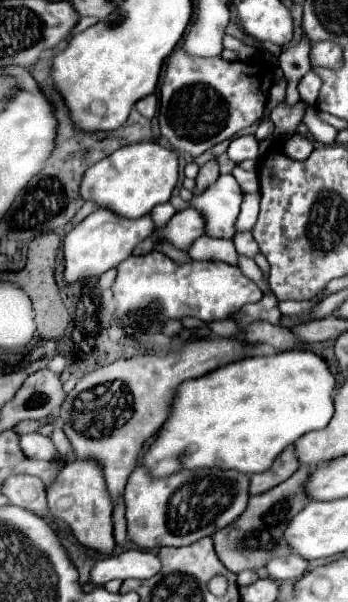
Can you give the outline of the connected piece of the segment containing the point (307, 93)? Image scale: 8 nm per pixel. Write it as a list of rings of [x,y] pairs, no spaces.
[[[309,71],[301,81],[299,81],[299,93],[301,93],[301,99],[307,101],[307,103],[315,103],[317,97],[319,97],[319,89],[321,89],[321,77],[317,77],[315,71]]]

